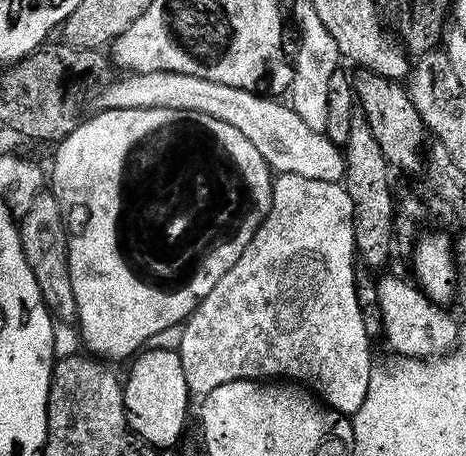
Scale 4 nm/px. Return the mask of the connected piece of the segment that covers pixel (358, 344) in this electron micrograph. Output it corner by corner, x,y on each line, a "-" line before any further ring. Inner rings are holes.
278,175
274,181
274,203
267,211
262,227
255,233
255,237
244,249
244,257
236,261
232,273
208,293
205,301
198,310
190,316
188,322
181,328
182,344
176,347
178,355
184,365
184,377
188,377
188,389
191,396
205,397
216,393
220,385
228,385
236,381
293,381
298,385
305,385
329,410
338,411
347,417
353,415
364,405
364,397
368,397
368,385
376,366
375,360
370,360
372,341
364,331
361,309
357,300
356,277
354,267
356,252
354,250
354,206
352,197
346,192
342,183
328,181
312,181
308,177
295,175

